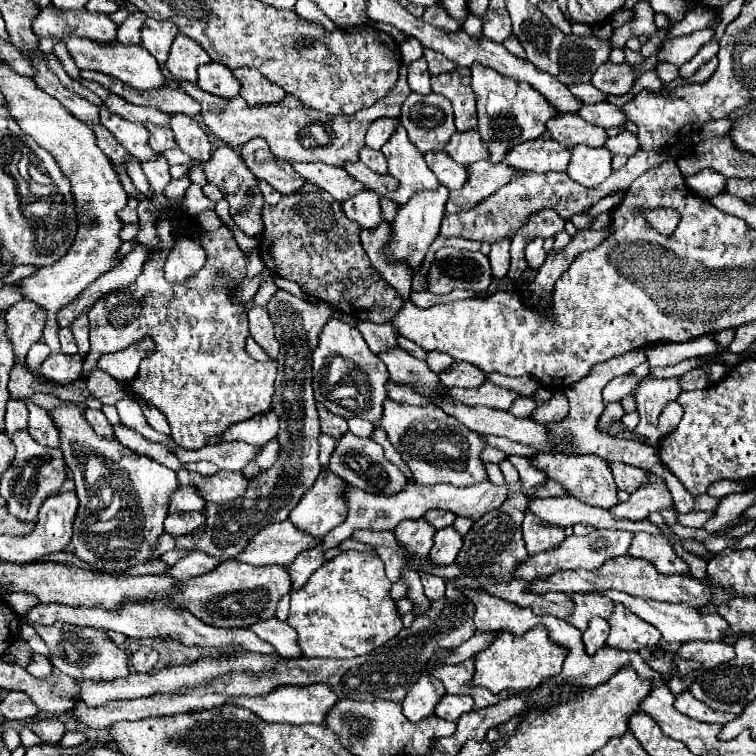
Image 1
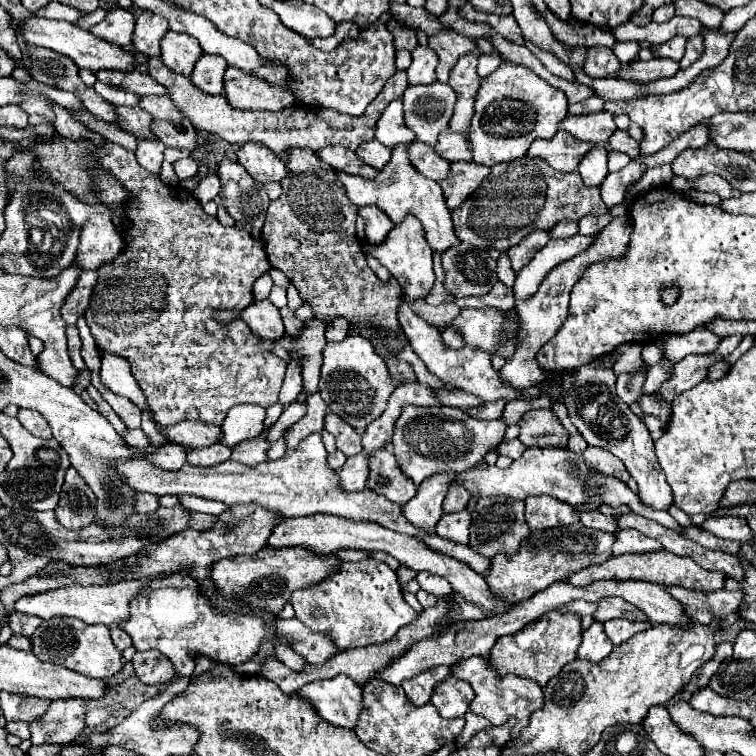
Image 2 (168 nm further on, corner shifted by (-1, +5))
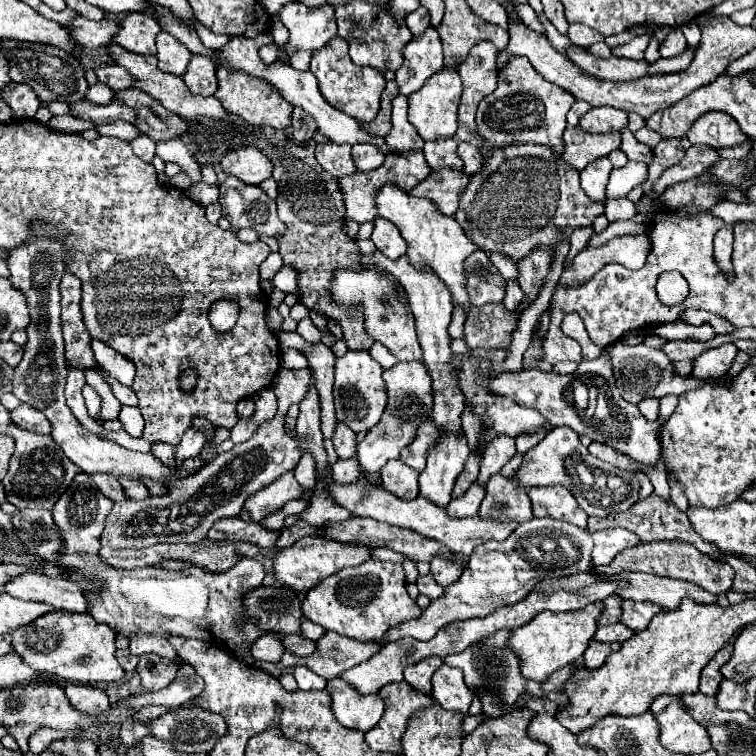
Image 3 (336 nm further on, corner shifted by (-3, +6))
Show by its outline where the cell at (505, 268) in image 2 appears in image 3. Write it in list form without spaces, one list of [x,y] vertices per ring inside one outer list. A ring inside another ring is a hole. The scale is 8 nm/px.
[[[508,281],[508,291],[506,291],[506,299],[504,299],[504,307],[508,311],[516,311],[518,305],[522,303],[524,293],[520,291],[520,285],[516,281]]]

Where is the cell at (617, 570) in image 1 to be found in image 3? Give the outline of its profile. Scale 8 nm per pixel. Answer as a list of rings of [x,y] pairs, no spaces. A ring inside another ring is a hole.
[[[650,541],[650,543],[640,543],[632,549],[624,549],[614,557],[614,561],[606,567],[594,567],[592,573],[604,573],[604,575],[618,575],[622,571],[642,571],[642,573],[654,573],[660,577],[676,577],[682,581],[696,583],[698,587],[710,591],[712,595],[720,595],[732,589],[734,581],[734,569],[724,563],[716,561],[704,553],[700,553],[694,545],[682,543],[682,541]]]

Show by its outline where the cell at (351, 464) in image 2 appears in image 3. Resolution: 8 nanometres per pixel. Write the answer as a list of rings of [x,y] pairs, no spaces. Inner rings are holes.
[[[396,363],[388,371],[384,371],[384,383],[388,393],[388,403],[384,415],[372,431],[366,433],[362,443],[358,445],[358,461],[368,473],[378,473],[388,461],[400,459],[400,451],[416,439],[418,425],[430,419],[432,413],[432,379],[428,379],[428,371],[424,363]]]

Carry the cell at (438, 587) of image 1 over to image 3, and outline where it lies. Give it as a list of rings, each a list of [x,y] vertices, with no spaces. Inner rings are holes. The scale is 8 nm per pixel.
[[[444,557],[432,559],[432,571],[430,573],[436,579],[436,583],[442,587],[448,587],[448,583],[454,583],[460,577],[460,571],[464,571],[464,567],[458,561],[450,561]]]

